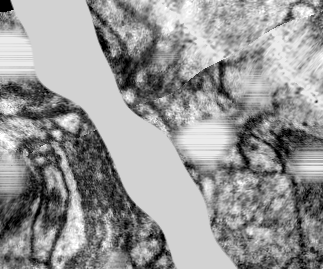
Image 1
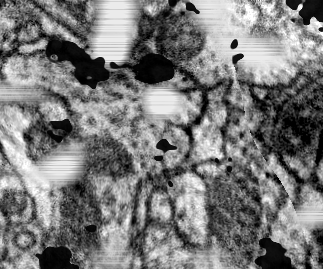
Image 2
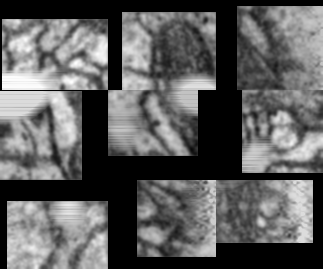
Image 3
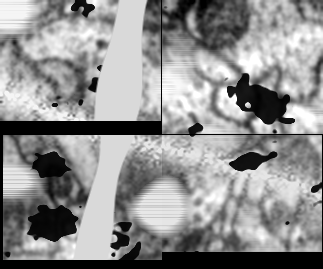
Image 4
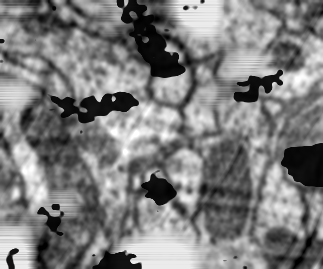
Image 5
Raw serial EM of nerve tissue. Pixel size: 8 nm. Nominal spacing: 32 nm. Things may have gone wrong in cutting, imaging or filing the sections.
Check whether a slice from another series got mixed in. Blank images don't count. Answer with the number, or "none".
none

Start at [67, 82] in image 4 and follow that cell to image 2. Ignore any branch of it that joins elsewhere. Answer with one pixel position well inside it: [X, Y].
[53, 111]

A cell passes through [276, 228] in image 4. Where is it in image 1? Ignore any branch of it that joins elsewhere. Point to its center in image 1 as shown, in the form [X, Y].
[260, 151]

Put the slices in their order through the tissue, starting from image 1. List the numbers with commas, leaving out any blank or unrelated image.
1, 3, 5, 2, 4

